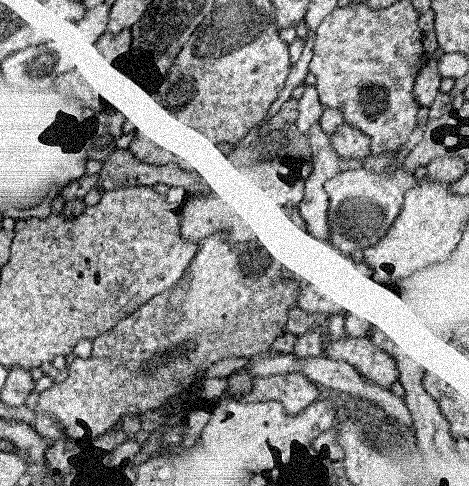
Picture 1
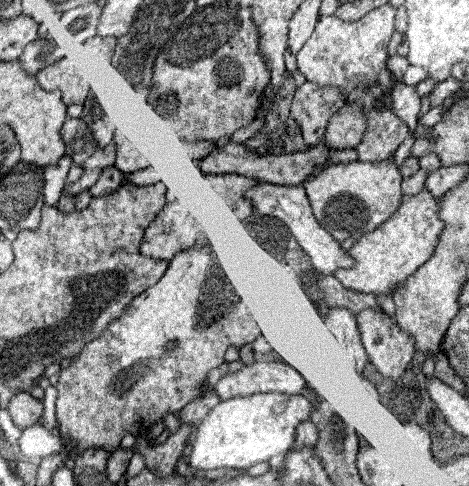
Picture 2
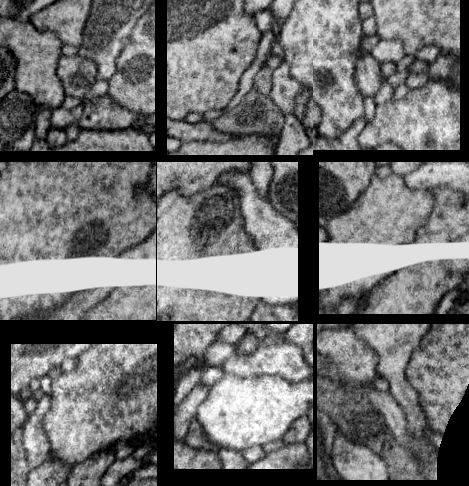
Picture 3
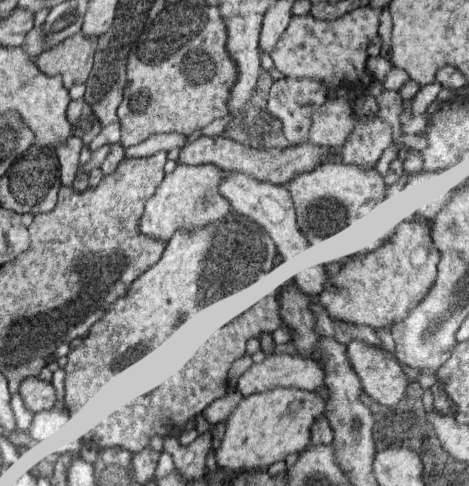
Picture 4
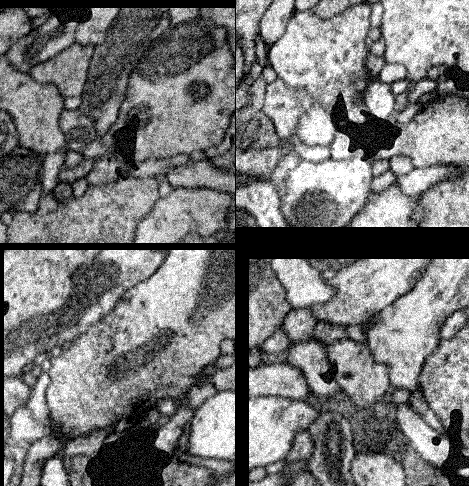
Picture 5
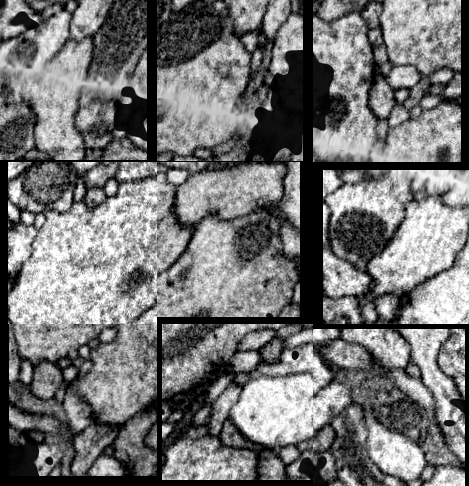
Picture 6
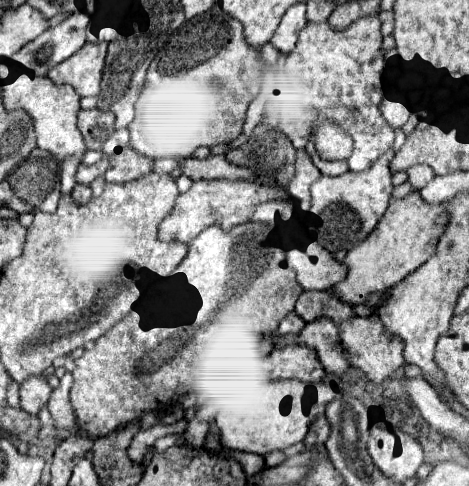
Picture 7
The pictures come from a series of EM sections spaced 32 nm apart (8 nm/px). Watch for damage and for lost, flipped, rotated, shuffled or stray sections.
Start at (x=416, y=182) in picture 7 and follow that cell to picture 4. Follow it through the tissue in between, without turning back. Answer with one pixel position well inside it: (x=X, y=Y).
(x=413, y=165)

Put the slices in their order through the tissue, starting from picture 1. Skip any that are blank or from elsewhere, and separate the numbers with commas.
1, 6, 3, 7, 5, 2, 4

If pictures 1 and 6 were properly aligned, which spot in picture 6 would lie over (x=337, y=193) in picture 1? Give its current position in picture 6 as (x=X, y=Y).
(x=338, y=207)

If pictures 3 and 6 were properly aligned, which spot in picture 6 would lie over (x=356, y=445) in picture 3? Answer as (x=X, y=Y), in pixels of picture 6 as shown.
(x=392, y=435)

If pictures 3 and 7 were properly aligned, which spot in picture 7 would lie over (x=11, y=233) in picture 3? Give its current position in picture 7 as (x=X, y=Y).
(x=40, y=280)

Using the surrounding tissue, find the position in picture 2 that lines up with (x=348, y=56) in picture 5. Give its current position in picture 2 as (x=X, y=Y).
(x=373, y=58)

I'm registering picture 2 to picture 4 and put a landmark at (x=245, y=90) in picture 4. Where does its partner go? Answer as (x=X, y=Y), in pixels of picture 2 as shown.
(x=270, y=97)

